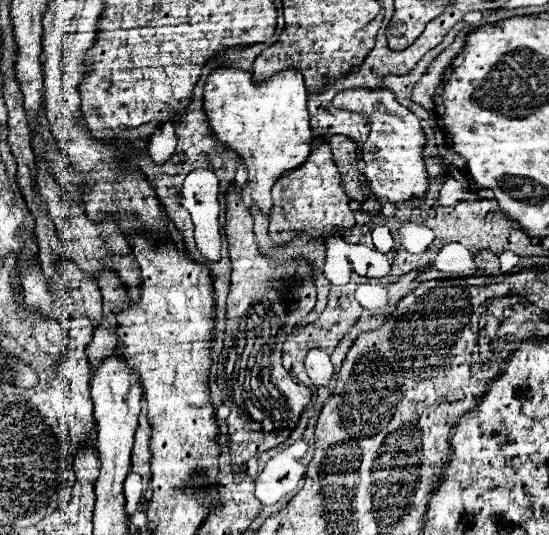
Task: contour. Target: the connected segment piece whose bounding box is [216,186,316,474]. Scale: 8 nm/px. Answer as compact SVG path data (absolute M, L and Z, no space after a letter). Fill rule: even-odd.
M236 186L226 194L226 226L228 254L232 260L232 282L228 294L228 316L224 332L224 348L218 358L216 384L222 390L224 404L230 408L228 446L232 456L232 472L238 474L252 458L288 440L298 424L302 410L308 406L312 392L304 384L296 384L282 366L282 344L290 330L298 326L316 304L316 288L310 266L304 260L286 262L284 266L268 266L272 260L258 252L252 216L242 204Z

